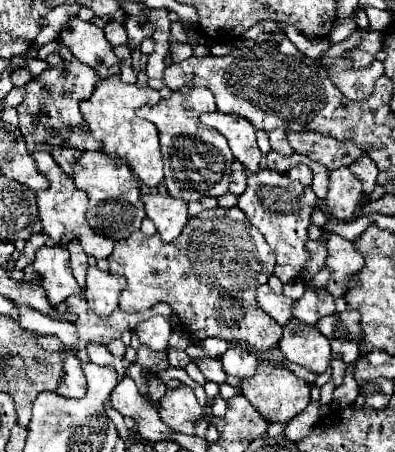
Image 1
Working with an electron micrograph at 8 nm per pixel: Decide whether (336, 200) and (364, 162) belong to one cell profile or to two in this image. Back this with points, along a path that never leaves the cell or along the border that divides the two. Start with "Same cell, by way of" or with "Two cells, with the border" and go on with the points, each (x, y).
Two cells, with the border (349, 167), (349, 169), (351, 169), (351, 171), (363, 182), (363, 193), (366, 197)

